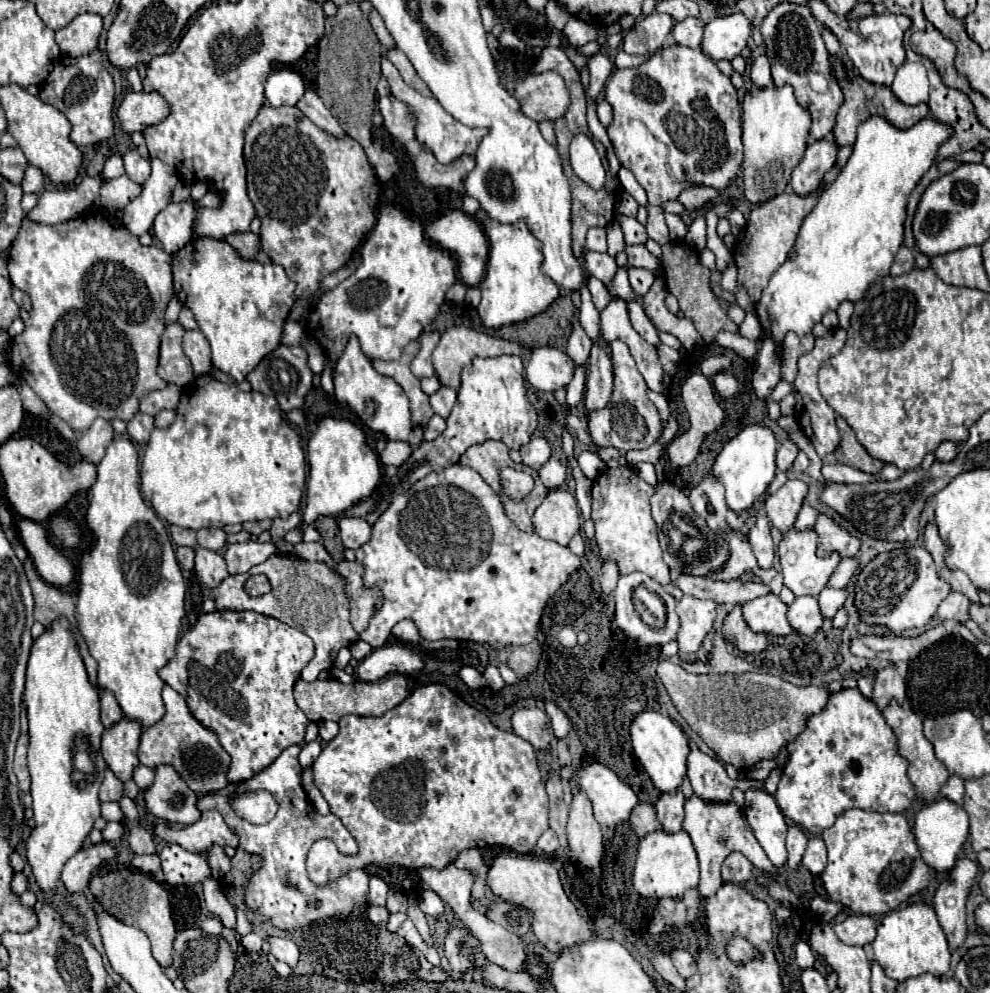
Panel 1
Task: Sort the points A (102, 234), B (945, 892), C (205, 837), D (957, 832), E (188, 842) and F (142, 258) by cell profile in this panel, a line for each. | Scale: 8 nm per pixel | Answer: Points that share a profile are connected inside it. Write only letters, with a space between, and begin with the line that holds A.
A F
B
C E
D

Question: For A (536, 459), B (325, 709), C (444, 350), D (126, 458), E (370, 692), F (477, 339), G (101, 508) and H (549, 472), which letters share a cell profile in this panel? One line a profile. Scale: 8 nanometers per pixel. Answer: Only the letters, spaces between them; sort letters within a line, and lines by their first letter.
A
B E
C F
D G
H

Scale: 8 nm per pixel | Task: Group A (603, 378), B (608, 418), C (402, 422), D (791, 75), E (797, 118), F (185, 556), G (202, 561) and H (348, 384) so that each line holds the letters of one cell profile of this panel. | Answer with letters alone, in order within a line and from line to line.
A
B
C H
D
E
F
G

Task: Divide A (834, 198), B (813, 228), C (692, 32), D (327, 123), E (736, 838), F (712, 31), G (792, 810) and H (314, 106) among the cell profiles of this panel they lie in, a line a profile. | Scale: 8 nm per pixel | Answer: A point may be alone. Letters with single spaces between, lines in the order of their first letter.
A B
C
D H
E
F
G

